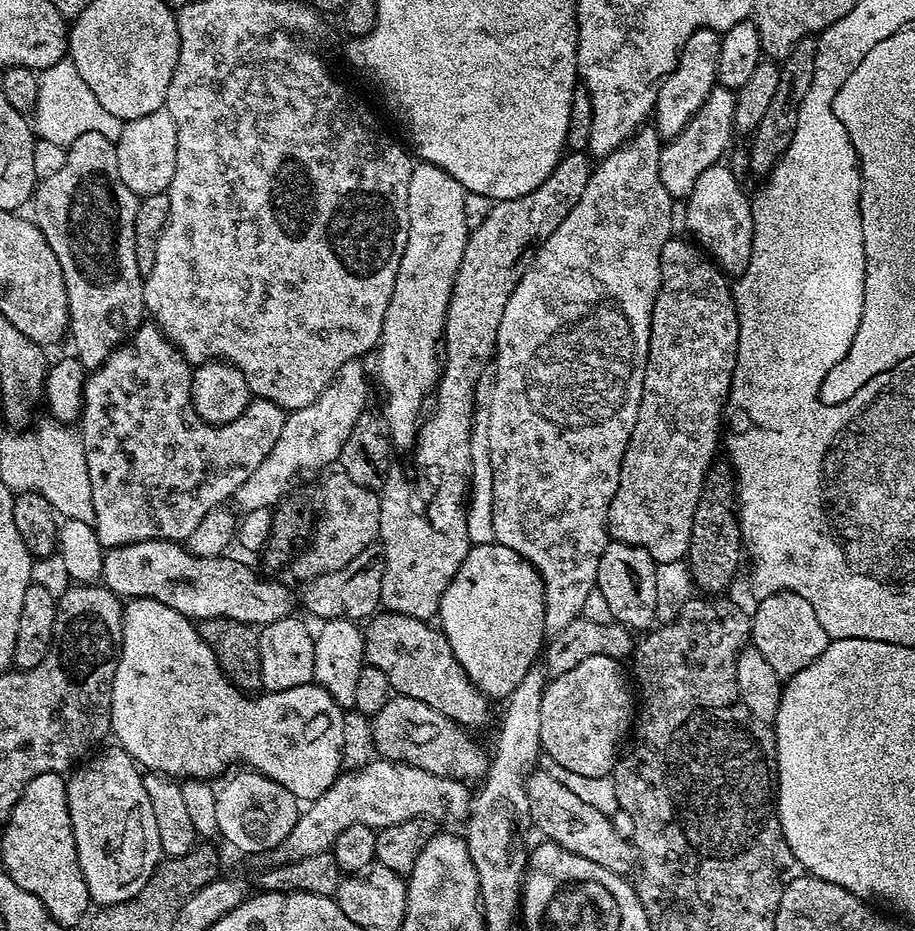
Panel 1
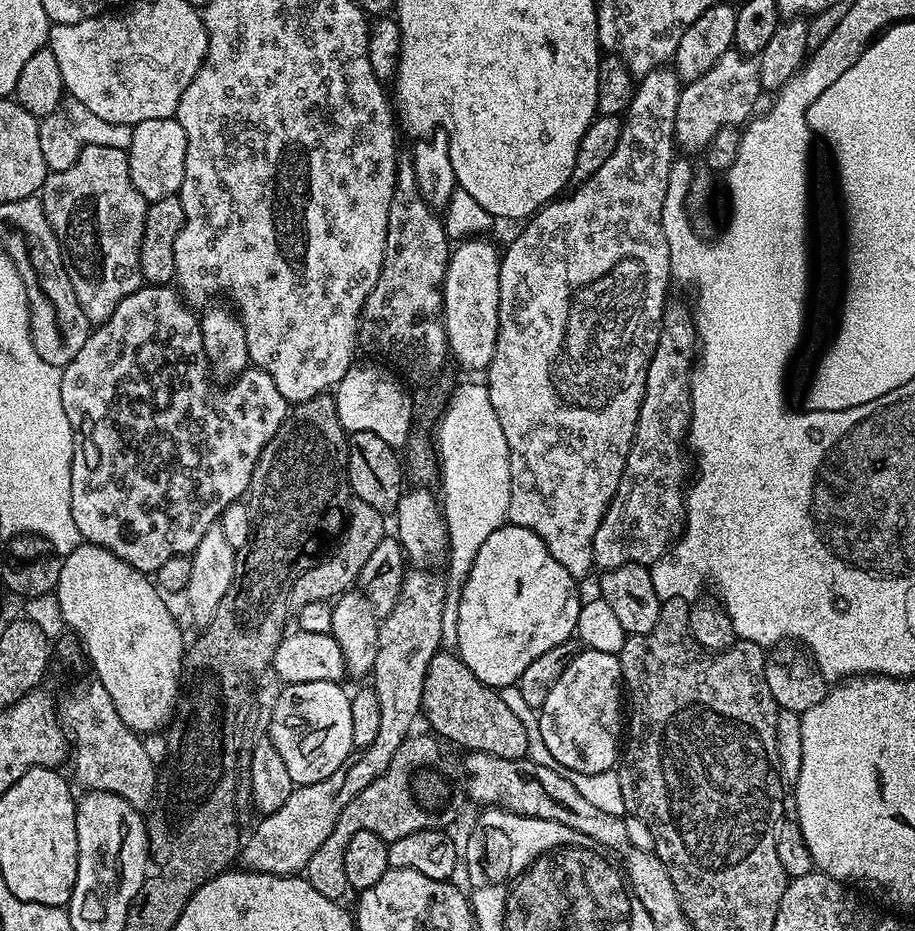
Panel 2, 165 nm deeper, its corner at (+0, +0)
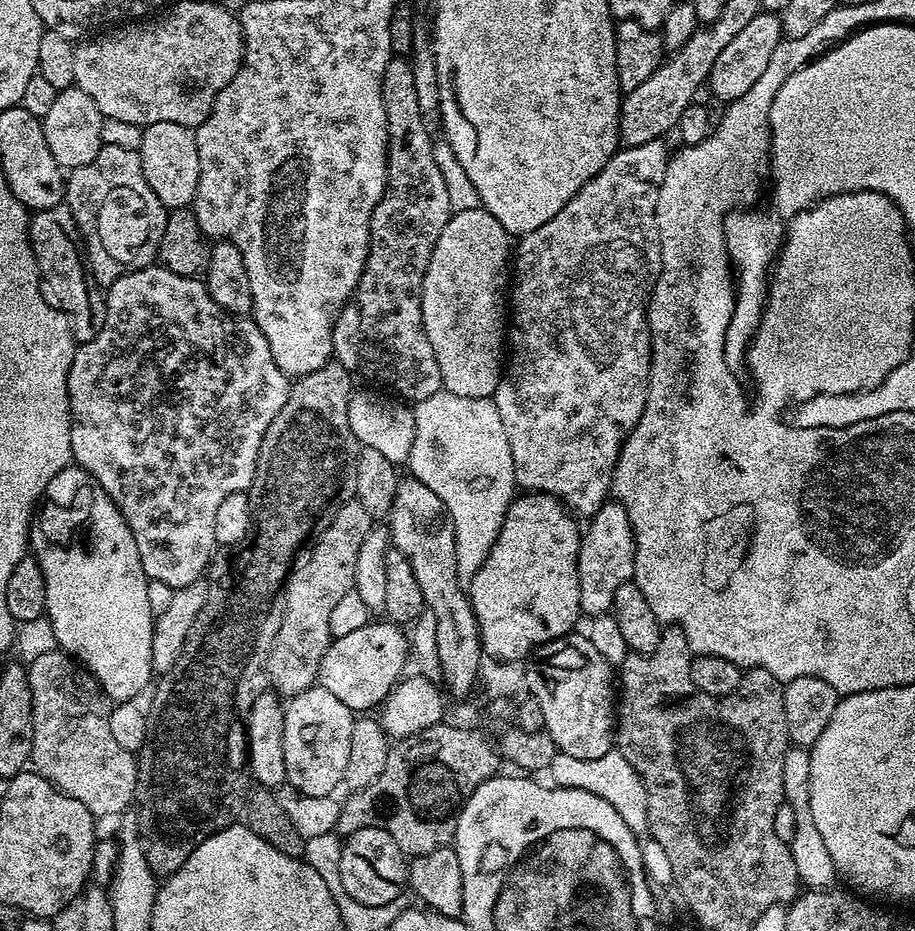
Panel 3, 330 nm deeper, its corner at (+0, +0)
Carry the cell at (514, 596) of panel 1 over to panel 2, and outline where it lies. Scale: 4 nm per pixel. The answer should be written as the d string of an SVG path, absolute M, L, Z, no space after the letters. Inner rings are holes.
M505 523L504 527L494 530L494 534L490 534L490 538L486 538L486 542L482 542L482 546L474 558L472 569L466 578L464 589L460 595L458 622L456 623L456 642L454 645L460 661L462 661L483 684L487 684L490 688L499 690L513 687L526 670L526 666L530 666L530 662L534 662L534 658L542 658L542 654L546 654L546 650L554 650L554 646L567 644L573 639L576 623L578 622L578 614L580 613L580 605L582 603L582 595L580 596L579 590L576 589L576 584L578 584L577 577L570 575L562 566L562 562L558 562L553 558L550 550L542 542L542 538L538 538L538 534L534 534L530 530L526 530L517 524L510 523Z

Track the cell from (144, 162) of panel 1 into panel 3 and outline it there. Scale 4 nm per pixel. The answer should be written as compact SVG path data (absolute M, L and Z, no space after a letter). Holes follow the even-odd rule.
M154 122L143 129L138 151L142 174L146 174L150 190L154 190L165 208L171 210L189 207L198 190L198 146L195 131L178 122Z

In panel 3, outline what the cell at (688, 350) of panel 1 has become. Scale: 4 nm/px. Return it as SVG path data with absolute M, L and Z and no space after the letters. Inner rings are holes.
M605 502L587 521L580 538L578 550L578 590L580 591L580 611L585 617L607 616L611 613L614 593L618 586L633 579L632 571L636 565L636 539L630 526L626 510L618 502Z

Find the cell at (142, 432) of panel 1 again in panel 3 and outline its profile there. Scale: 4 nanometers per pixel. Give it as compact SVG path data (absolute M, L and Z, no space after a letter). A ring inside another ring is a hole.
M149 266L142 270L128 272L112 284L107 285L108 297L104 300L102 319L91 340L83 341L77 347L72 365L68 371L68 409L72 415L70 430L70 446L72 458L77 468L84 468L110 494L110 498L118 506L122 518L130 526L134 534L134 542L138 542L138 554L142 558L142 570L149 580L166 582L171 588L185 588L197 583L207 573L208 565L217 551L214 538L214 514L218 511L218 502L230 494L247 492L252 487L254 470L258 462L258 454L262 446L262 438L274 422L278 410L286 406L290 378L274 362L274 354L270 354L270 342L266 342L266 334L251 318L237 318L224 312L214 298L210 298L208 289L200 278L174 274L163 266Z

